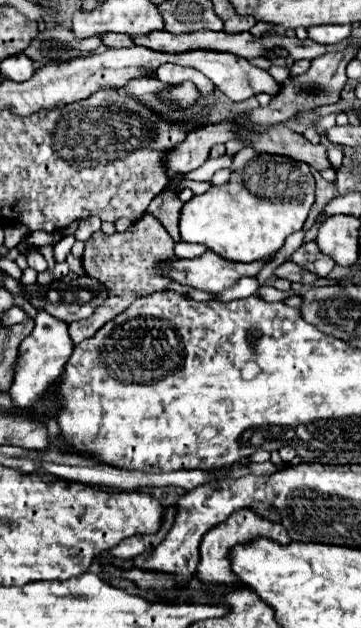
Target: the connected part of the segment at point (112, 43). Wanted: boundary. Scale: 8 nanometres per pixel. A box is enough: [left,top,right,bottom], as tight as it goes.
[103,33,135,47]

